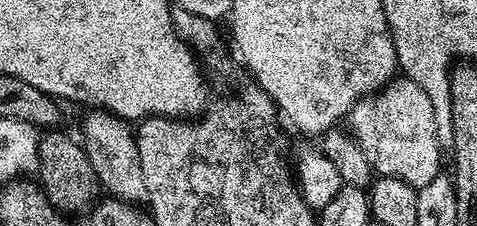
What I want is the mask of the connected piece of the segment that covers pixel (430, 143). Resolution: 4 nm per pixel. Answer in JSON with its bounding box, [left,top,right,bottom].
[345,77,441,188]

